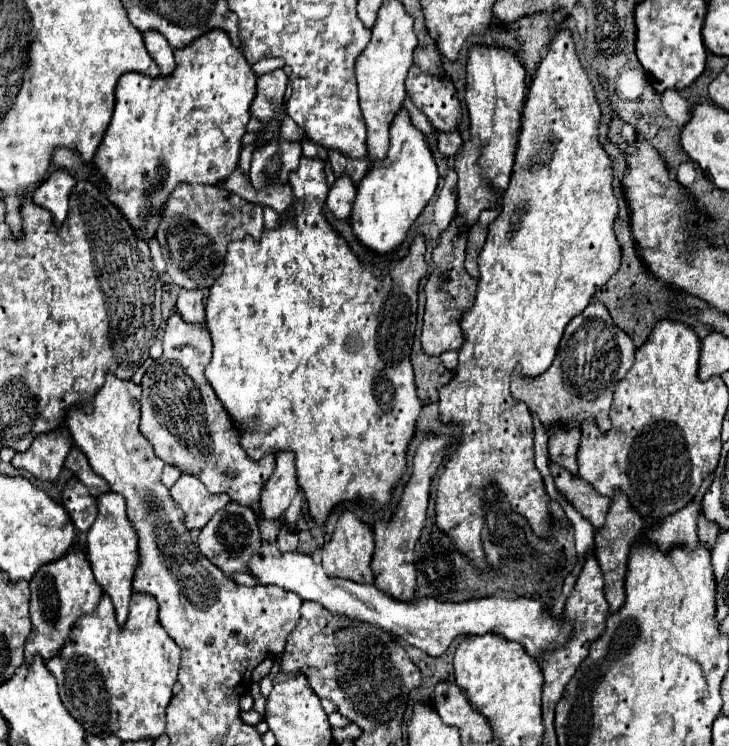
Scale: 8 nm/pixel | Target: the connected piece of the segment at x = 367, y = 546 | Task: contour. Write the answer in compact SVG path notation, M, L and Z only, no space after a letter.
M345 510L339 516L339 522L335 526L333 538L325 544L323 552L323 570L331 578L345 578L353 582L373 584L375 576L371 570L371 556L373 556L373 532L369 526L365 526L351 510Z

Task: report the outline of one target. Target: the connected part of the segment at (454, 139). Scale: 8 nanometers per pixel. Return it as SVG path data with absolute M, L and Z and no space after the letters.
M439 132L439 152L443 156L455 156L463 146L463 138L459 132Z

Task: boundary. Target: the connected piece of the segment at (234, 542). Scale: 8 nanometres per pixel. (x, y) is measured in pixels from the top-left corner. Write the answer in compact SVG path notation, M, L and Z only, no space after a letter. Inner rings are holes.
M229 502L223 510L219 510L211 522L205 524L205 528L199 534L199 550L217 564L225 574L231 572L247 572L247 562L255 554L255 550L261 544L257 516L253 508Z

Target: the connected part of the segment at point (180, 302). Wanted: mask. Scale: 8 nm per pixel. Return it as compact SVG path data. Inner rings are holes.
M181 290L177 298L177 312L189 324L205 326L205 306L203 306L203 290Z

